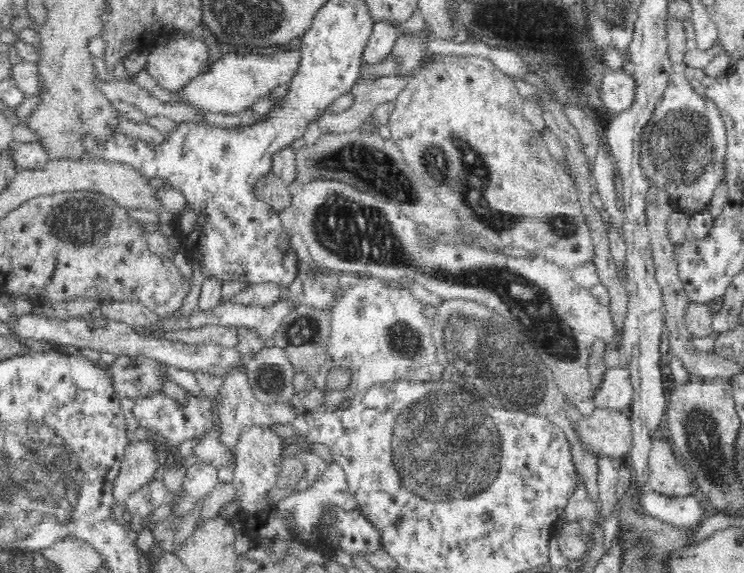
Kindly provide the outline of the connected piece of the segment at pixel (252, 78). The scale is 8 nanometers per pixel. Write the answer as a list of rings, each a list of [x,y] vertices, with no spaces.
[[[276,52],[274,56],[236,56],[226,54],[220,57],[209,70],[199,74],[188,86],[179,91],[184,102],[194,102],[198,108],[206,108],[214,113],[234,114],[246,110],[256,103],[258,98],[268,96],[278,86],[290,86],[292,78],[298,74],[300,68],[300,52]]]

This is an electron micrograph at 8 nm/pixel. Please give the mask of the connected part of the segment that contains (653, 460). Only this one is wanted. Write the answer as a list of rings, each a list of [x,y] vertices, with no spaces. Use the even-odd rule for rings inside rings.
[[[661,431],[652,440],[647,460],[648,488],[668,496],[690,495],[691,481],[690,472],[681,465]]]

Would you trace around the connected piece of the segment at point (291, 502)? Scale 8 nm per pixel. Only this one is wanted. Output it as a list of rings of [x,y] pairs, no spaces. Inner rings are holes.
[[[338,461],[329,462],[323,475],[306,491],[299,492],[295,495],[288,494],[279,502],[281,514],[289,520],[289,525],[295,524],[300,533],[300,538],[306,540],[316,540],[316,528],[320,522],[322,506],[326,504],[338,504],[344,510],[352,510],[357,506],[356,499],[349,489],[348,481]]]

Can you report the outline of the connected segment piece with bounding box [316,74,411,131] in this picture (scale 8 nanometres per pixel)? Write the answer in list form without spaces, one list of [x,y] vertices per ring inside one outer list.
[[[362,74],[354,81],[352,85],[351,91],[352,96],[354,96],[354,100],[352,100],[352,104],[350,104],[350,108],[346,108],[341,113],[332,113],[325,112],[322,116],[318,117],[316,122],[321,131],[352,131],[354,129],[358,129],[361,125],[370,118],[374,108],[378,104],[382,104],[383,102],[391,102],[397,97],[397,94],[404,88],[404,85],[407,83],[408,78],[410,78],[411,74],[408,74],[407,78],[400,78],[397,75],[378,75],[377,77],[362,77]]]

